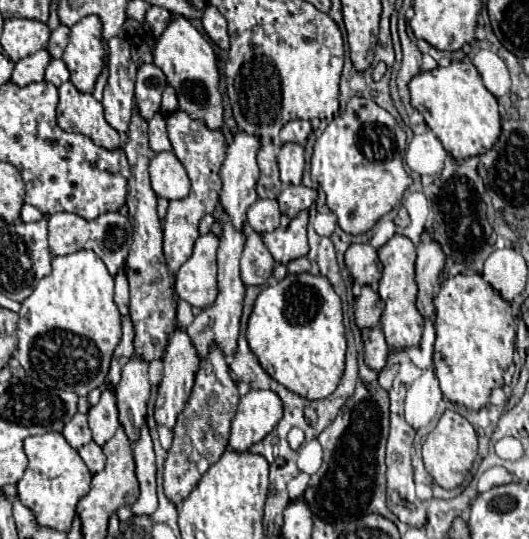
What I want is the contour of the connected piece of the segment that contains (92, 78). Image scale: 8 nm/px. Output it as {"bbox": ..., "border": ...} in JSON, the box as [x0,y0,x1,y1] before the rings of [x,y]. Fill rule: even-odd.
{"bbox":[62,16,104,92],"border":[[[86,16],[70,28],[70,40],[62,56],[70,70],[70,82],[80,92],[92,92],[104,64],[102,26],[98,18]]]}

